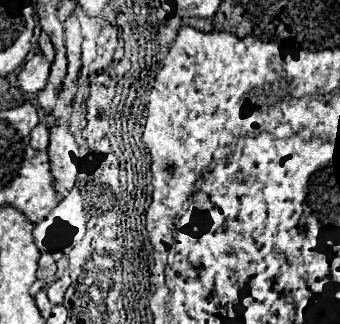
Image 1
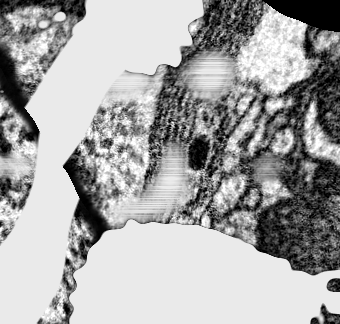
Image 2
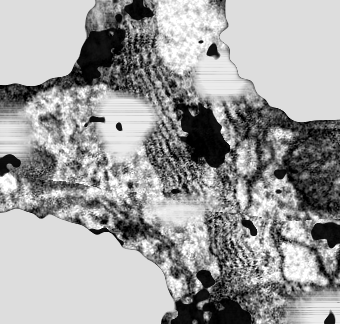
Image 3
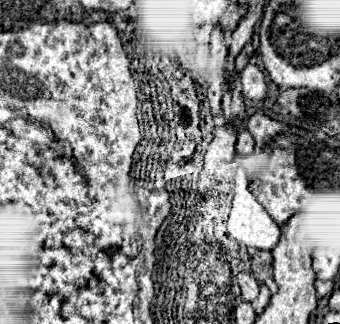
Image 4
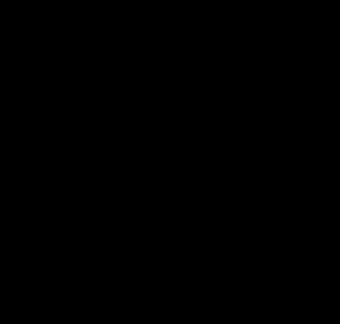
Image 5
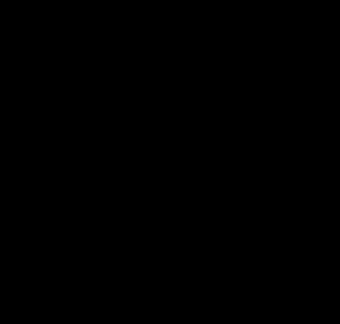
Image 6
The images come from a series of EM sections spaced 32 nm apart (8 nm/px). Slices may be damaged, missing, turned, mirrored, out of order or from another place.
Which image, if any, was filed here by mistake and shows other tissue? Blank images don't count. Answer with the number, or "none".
none

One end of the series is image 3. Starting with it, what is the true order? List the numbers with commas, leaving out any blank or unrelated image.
3, 2, 4, 1

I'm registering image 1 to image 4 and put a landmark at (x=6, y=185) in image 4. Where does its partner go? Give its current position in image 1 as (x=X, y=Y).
(x=272, y=198)

